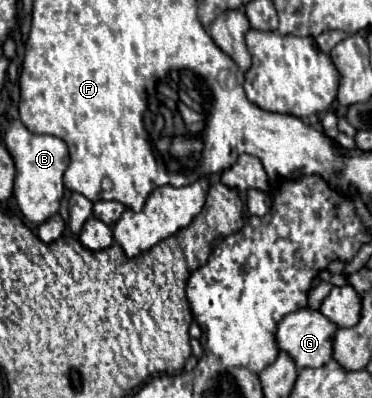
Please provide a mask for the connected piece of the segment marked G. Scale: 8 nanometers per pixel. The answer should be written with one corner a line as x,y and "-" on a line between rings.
302,308
298,312
288,314
280,324
276,332
276,342
278,346
288,352
298,368
318,368
324,366
332,358
332,340
338,332
338,326
328,320
320,310
314,308

